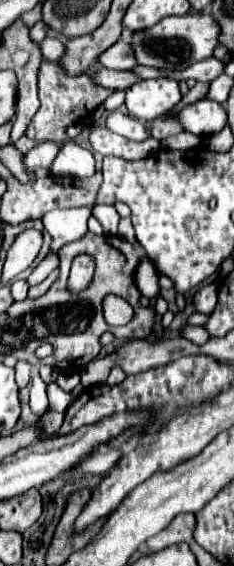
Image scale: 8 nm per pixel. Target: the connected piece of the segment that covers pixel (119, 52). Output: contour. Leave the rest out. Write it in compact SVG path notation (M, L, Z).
M118 40L98 56L98 64L102 68L112 68L112 70L132 70L136 66L136 60L130 44Z

